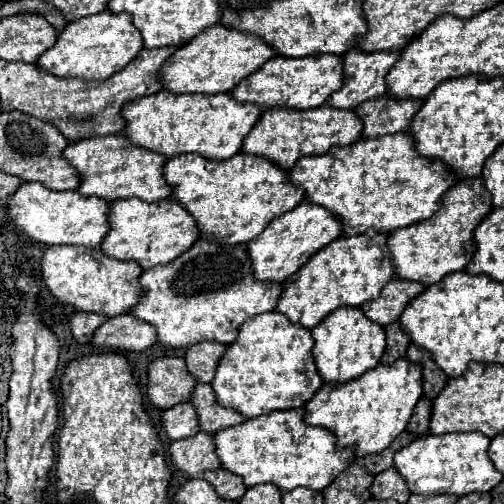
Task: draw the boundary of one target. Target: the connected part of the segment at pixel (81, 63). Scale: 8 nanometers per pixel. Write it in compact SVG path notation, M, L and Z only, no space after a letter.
M100 12L96 16L84 16L70 22L56 38L56 44L48 48L36 62L40 70L46 70L58 78L80 80L106 80L120 72L142 50L142 36L134 28L128 14Z

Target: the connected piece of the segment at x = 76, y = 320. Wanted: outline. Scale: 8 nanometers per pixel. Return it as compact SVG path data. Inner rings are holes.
M76 312L70 318L70 330L72 330L74 340L80 344L88 344L94 330L104 322L106 322L104 314L80 314L80 312Z

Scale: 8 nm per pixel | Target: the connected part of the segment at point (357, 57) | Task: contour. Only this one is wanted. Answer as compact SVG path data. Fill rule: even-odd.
M348 50L344 54L344 86L336 90L326 104L332 108L354 110L358 104L378 98L386 92L384 76L398 60L398 52L366 54L362 50Z

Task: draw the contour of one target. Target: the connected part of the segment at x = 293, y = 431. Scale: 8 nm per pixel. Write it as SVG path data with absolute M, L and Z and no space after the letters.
M304 408L276 410L240 426L214 432L214 444L222 468L244 478L244 486L262 482L276 484L280 490L294 490L298 486L322 490L326 488L350 462L344 450L336 450L336 438L324 428L304 424Z

